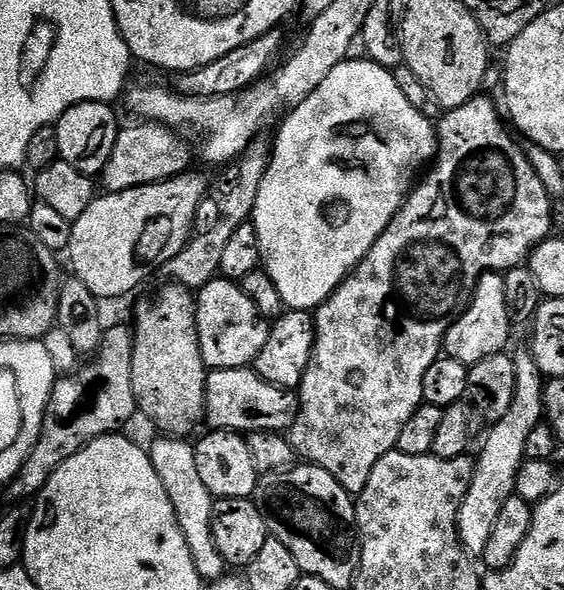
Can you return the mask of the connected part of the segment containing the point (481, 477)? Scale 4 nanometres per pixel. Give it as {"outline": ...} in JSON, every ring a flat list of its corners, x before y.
{"outline":[[523,348,520,354,514,355,517,372,517,388,513,392,513,404,509,404,509,412,501,421,494,423,483,442,483,451,473,462,471,481,467,484,465,496,458,504,455,516,454,533,457,541,472,556,482,556,485,544,489,544,489,535,493,532,493,524,497,524,497,515,501,512,501,504,516,493,519,485,519,472,525,461,525,440,533,433,533,428,544,421,543,388,545,376,537,368,530,349]]}

